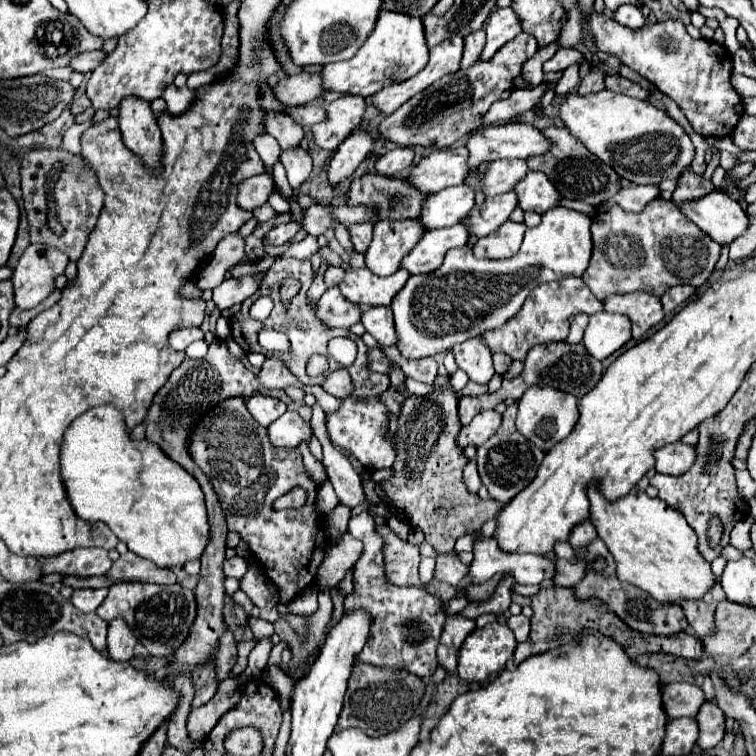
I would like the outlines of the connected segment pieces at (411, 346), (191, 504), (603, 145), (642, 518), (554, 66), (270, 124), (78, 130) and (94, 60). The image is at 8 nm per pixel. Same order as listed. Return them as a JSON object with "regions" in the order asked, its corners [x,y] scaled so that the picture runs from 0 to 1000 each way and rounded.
{"regions":[[[[734,272],[716,286],[716,296],[700,302],[694,307],[689,331],[668,344],[647,344],[647,341],[628,341],[626,331],[615,323],[610,328],[599,328],[589,336],[583,354],[567,362],[541,365],[538,376],[530,386],[522,389],[517,397],[517,410],[522,418],[522,439],[525,439],[525,460],[533,474],[549,476],[562,471],[575,471],[581,466],[597,463],[602,455],[610,455],[620,447],[636,444],[644,437],[663,434],[673,426],[692,405],[700,386],[713,376],[742,370],[750,365],[769,365],[782,344],[782,288],[753,275]]],[[[149,534],[118,540],[83,574],[81,635],[107,688],[139,690],[181,735],[213,751],[266,738],[274,714],[274,672],[261,635],[208,587],[173,582],[163,548]]],[[[808,119],[769,127],[755,122],[739,140],[739,156],[758,183],[784,206],[808,220],[821,235],[869,246],[877,235],[896,235],[917,212],[917,190],[903,169],[861,135],[813,124]]],[[[790,635],[776,640],[776,659],[782,664],[779,688],[787,696],[790,709],[811,733],[816,762],[824,770],[856,780],[877,799],[925,794],[938,783],[938,775],[946,770],[940,746],[922,730],[922,706],[898,675],[872,659],[858,659],[843,643],[837,643],[829,656],[808,664],[790,648]]],[[[739,63],[737,71],[718,85],[718,95],[739,95],[739,93],[747,93],[750,87],[755,87],[761,82],[769,85],[769,79],[771,79],[769,69],[763,69],[758,63]]],[[[356,148],[348,159],[351,175],[358,177],[372,196],[390,196],[401,183],[398,167],[374,148]]],[[[110,161],[110,164],[94,167],[94,175],[86,175],[86,180],[83,180],[81,196],[91,198],[94,204],[104,204],[107,201],[107,180],[118,167],[123,167],[123,161]]],[[[123,66],[123,69],[110,69],[107,74],[99,74],[91,85],[91,90],[97,90],[99,95],[120,95],[128,90],[128,85],[134,85],[134,79],[139,77],[139,71],[134,66]]]]}

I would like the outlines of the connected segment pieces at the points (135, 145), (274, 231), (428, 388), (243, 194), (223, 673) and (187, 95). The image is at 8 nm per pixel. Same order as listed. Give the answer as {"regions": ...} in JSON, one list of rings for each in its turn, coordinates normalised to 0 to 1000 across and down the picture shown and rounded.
{"regions":[[[[163,130],[157,138],[157,169],[165,193],[187,209],[192,222],[200,222],[200,228],[208,230],[213,225],[216,183],[197,138],[187,130]]],[[[380,294],[380,296],[372,296],[372,299],[364,299],[364,302],[358,302],[356,304],[356,310],[353,310],[353,315],[356,315],[356,320],[358,323],[377,323],[377,320],[382,320],[393,307],[398,304],[398,299],[390,294]]],[[[541,500],[538,503],[538,519],[549,521],[549,524],[557,524],[557,526],[565,526],[570,519],[575,519],[575,508],[560,508],[560,505],[552,505],[552,503]]],[[[340,230],[316,241],[313,272],[321,278],[337,278],[340,272],[351,270],[356,257],[361,254],[361,233]]],[[[300,833],[292,847],[290,847],[290,857],[284,862],[284,886],[287,886],[287,894],[290,897],[300,897],[306,884],[311,881],[313,876],[313,852],[308,847],[308,839]]],[[[224,111],[224,116],[218,116],[218,122],[216,122],[216,132],[221,135],[226,153],[239,153],[258,135],[258,119],[247,116],[247,114],[234,116],[231,111]]]]}

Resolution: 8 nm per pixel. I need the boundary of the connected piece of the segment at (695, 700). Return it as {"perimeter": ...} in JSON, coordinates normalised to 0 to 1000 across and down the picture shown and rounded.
{"perimeter":[[[885,902],[874,907],[874,926],[882,950],[919,947],[922,937],[933,929],[930,913],[906,902]]]}

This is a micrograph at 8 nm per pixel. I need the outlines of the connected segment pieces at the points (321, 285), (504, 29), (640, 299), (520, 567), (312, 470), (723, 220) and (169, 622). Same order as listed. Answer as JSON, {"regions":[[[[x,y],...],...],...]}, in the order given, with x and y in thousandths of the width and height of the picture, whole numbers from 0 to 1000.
{"regions":[[[[425,349],[425,357],[422,357],[419,366],[414,370],[407,384],[406,399],[409,402],[419,401],[433,382],[427,370],[427,360],[430,360],[430,354],[433,354],[433,349]]],[[[665,11],[665,13],[655,13],[647,21],[642,42],[644,42],[644,56],[636,69],[636,79],[647,79],[668,56],[679,53],[689,42],[689,37],[684,32],[684,21],[679,21],[679,13]]],[[[832,386],[832,389],[811,389],[798,397],[800,413],[819,413],[835,421],[837,429],[837,450],[845,452],[866,429],[877,423],[877,407],[872,392],[858,386]]],[[[652,709],[647,712],[631,712],[628,720],[626,720],[626,743],[620,749],[620,759],[604,772],[604,788],[607,791],[620,791],[618,786],[618,775],[623,772],[639,772],[644,770],[647,765],[657,762],[657,759],[676,759],[676,765],[684,770],[684,772],[713,772],[716,767],[721,765],[731,765],[734,759],[734,743],[718,738],[718,735],[710,735],[710,733],[684,733],[684,730],[668,730],[657,722],[657,714]]],[[[398,587],[398,601],[401,601],[401,611],[403,611],[403,619],[406,619],[409,630],[417,635],[419,643],[425,643],[427,635],[430,635],[430,616],[419,611],[419,606],[409,598],[409,593],[403,587]]],[[[946,251],[922,265],[901,267],[893,272],[906,288],[922,296],[933,310],[938,310],[951,323],[964,323],[988,302],[988,283],[975,265],[964,257]]],[[[184,770],[147,775],[142,791],[128,804],[128,815],[142,823],[149,817],[163,817],[176,831],[181,847],[189,849],[197,865],[202,868],[221,868],[234,862],[245,841],[250,839],[250,831],[255,828],[258,810],[261,799],[253,780],[237,772],[213,775],[213,772],[184,772]]]]}

